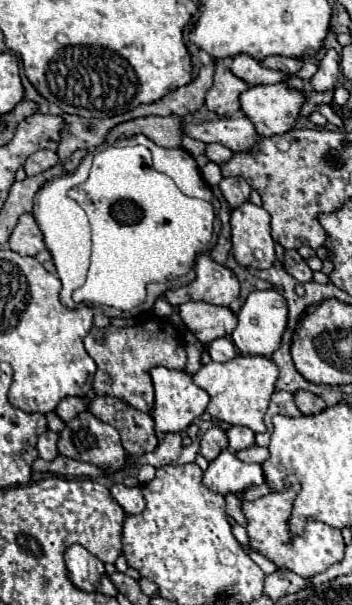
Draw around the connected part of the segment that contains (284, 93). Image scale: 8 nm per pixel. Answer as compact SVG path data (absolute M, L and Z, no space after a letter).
M286 81L276 85L256 85L240 95L242 111L252 119L262 137L282 135L290 131L306 103L300 89L290 87Z

